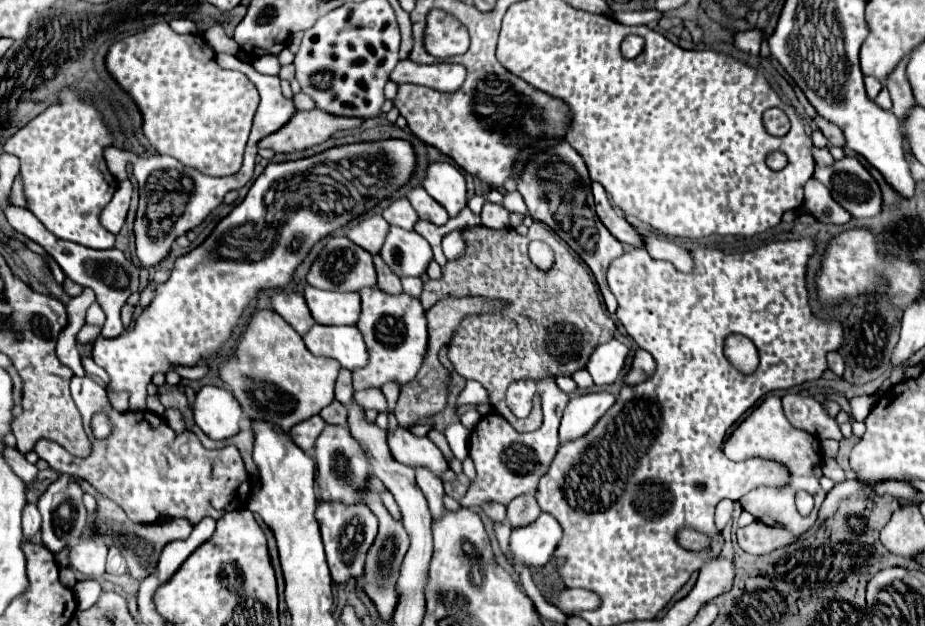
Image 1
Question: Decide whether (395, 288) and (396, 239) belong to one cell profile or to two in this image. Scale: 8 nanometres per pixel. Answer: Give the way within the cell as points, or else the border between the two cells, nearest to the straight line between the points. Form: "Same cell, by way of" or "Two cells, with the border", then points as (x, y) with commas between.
Two cells, with the border (380, 255), (380, 257), (383, 259), (383, 262), (385, 262), (385, 264), (389, 266), (389, 268), (401, 279)

